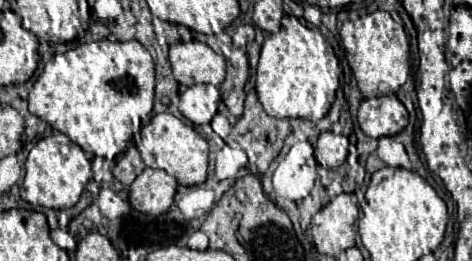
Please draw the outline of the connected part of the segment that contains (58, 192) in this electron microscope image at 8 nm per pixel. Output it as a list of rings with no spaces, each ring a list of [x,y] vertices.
[[[56,132],[48,138],[42,138],[30,150],[20,196],[32,206],[44,206],[44,208],[56,208],[56,210],[72,208],[78,202],[90,178],[92,178],[90,160],[86,158],[84,150],[76,142],[72,142],[66,134]]]

